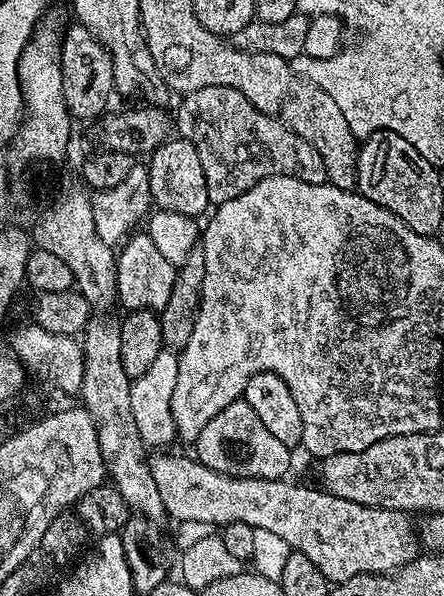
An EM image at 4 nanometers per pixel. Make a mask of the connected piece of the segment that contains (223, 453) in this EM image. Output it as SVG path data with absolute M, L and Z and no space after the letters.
M244 398L227 405L227 409L215 413L215 417L203 425L203 433L199 433L195 450L197 462L207 465L207 469L215 469L215 473L223 473L233 479L283 479L290 474L291 448L270 433L263 421L259 421L255 409L251 409Z

